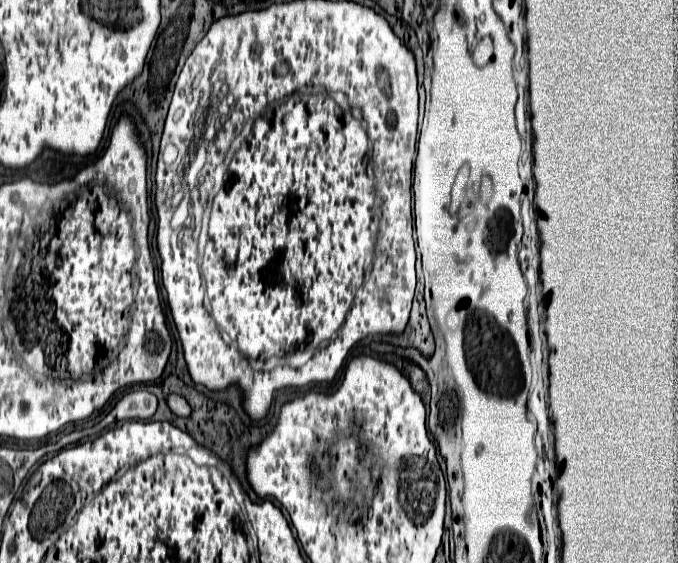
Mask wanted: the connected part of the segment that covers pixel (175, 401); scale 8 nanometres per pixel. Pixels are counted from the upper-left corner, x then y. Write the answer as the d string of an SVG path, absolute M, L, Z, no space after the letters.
M170 394L168 398L168 406L170 406L170 410L176 414L176 416L190 416L192 414L192 406L182 398L182 396L176 396L176 394Z

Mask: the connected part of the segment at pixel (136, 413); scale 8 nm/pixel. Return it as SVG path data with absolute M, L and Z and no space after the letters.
M131 389L112 410L112 426L126 420L148 420L158 408L158 398L145 389Z

